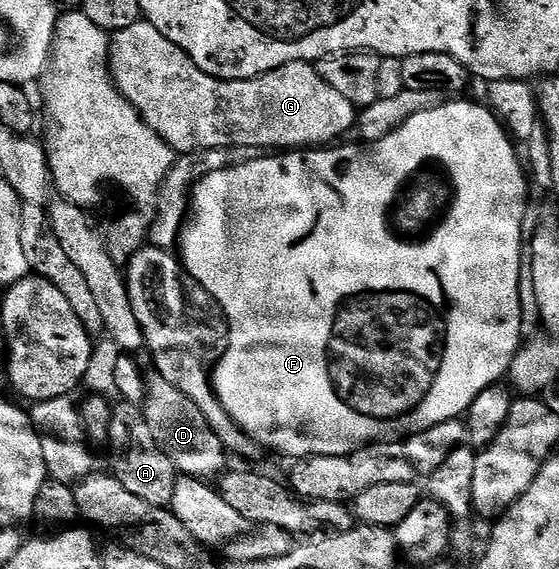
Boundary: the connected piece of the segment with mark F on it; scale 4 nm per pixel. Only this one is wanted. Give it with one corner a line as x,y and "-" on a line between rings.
446,100
441,106
432,106
429,110
418,112
418,116
410,116
410,120
406,120
406,124
390,132
390,136
371,144
355,144
356,146
332,144
327,148
297,148
291,152
277,153
275,156
258,156
253,162
208,174
192,187
190,217
178,238
178,254
186,273
194,276
194,280
198,280
202,288
206,288
208,295
219,304
224,315
228,317
228,340
211,371
212,389
216,391
222,408
226,408
236,427
246,432
246,436
253,438
257,446
265,451
277,450
278,453
285,454
288,460
299,460
314,456
342,456
373,442
400,440
409,434
417,434
419,430
434,428
434,424
442,424
451,418
467,415
470,404
474,404
474,396
478,396
478,392
486,388
497,385
507,375
510,364
522,345
520,333
524,330
524,306
520,303
520,265
523,262
525,265
526,262
524,217
528,214
530,182
526,177
521,155
520,158
516,155
514,148
516,146
504,122
487,105
479,106
476,102
460,101
464,100

